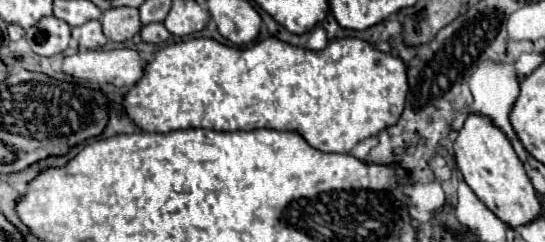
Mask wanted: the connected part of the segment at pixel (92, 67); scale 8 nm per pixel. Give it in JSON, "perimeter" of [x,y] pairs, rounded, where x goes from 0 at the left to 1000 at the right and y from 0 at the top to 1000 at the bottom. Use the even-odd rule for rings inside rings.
{"perimeter":[[[246,202],[213,211],[143,211],[121,236],[114,293],[172,343],[206,343],[213,360],[246,360],[264,310],[272,252]]]}

